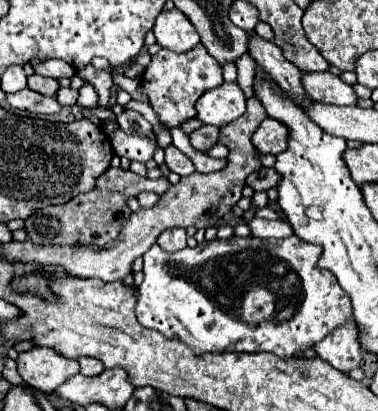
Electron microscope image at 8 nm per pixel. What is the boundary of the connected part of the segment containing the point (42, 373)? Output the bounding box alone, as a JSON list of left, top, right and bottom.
[17,346,79,394]

